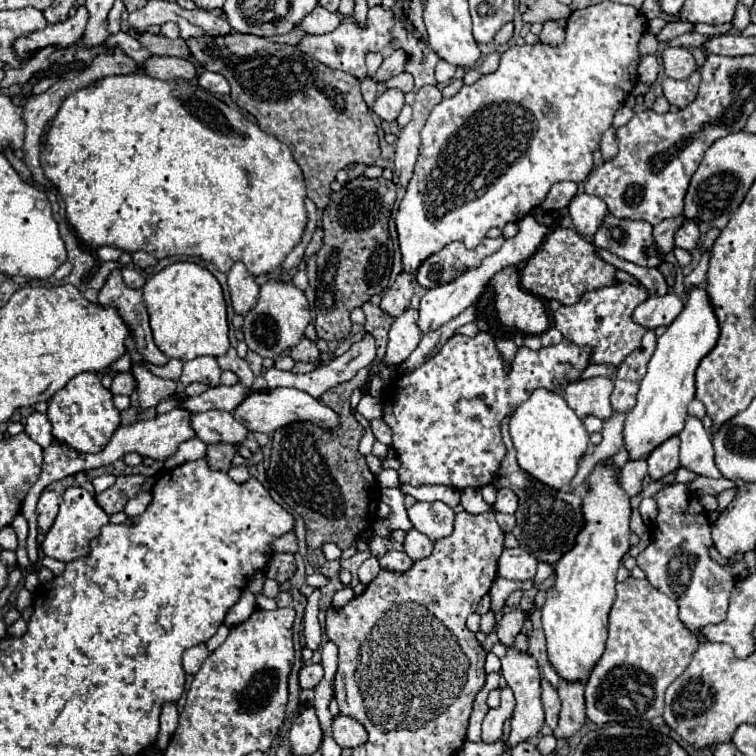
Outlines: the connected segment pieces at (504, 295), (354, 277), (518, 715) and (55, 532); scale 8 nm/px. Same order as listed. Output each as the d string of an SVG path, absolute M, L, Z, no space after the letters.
M516 266L497 272L488 285L495 290L495 308L503 330L541 334L551 326L547 304L519 288L519 271Z
M355 178L347 182L339 192L331 194L331 204L323 210L323 246L317 252L317 302L315 302L315 330L321 340L343 340L351 330L349 312L355 306L367 302L373 294L381 294L387 288L391 274L393 250L387 248L389 242L389 216L395 202L395 184L385 178Z
M507 648L507 654L501 658L501 676L505 678L507 686L515 694L515 710L511 716L511 732L505 740L507 748L517 746L523 740L529 740L539 734L541 726L545 724L545 714L543 714L543 704L541 704L541 676L535 658L529 654L521 654L515 648Z
M67 488L63 494L63 502L59 506L59 514L57 514L51 530L47 532L41 548L43 548L45 556L49 556L49 558L55 558L59 562L71 562L71 560L87 554L89 540L95 538L99 534L101 526L105 526L107 522L109 522L109 516L97 506L93 494L89 494L83 488Z

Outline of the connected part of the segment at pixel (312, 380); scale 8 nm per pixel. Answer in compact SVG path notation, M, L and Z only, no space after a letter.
M367 334L361 342L353 344L343 356L331 360L329 364L315 368L307 374L295 374L285 372L279 368L269 368L265 372L265 380L269 388L279 386L291 386L297 390L307 392L313 398L319 398L323 392L331 390L333 386L351 380L361 368L369 366L375 360L375 340L371 334Z

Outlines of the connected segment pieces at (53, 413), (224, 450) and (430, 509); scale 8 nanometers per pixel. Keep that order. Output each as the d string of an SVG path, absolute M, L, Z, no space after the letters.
M77 374L67 382L65 388L53 394L47 408L47 418L53 426L53 440L57 444L65 444L81 454L89 452L101 452L111 434L121 424L121 412L113 406L113 394L101 386L101 380L97 374Z
M225 442L207 444L207 460L209 460L209 466L213 470L227 472L231 468L233 456L235 456L235 446L233 444L225 444Z
M417 502L407 510L413 528L431 540L447 538L453 532L455 510L445 502Z

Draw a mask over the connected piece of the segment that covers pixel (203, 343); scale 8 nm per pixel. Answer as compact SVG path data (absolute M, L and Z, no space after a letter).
M175 262L149 278L143 286L155 344L169 358L183 362L197 356L221 356L229 350L229 326L223 288L217 278L195 262Z

